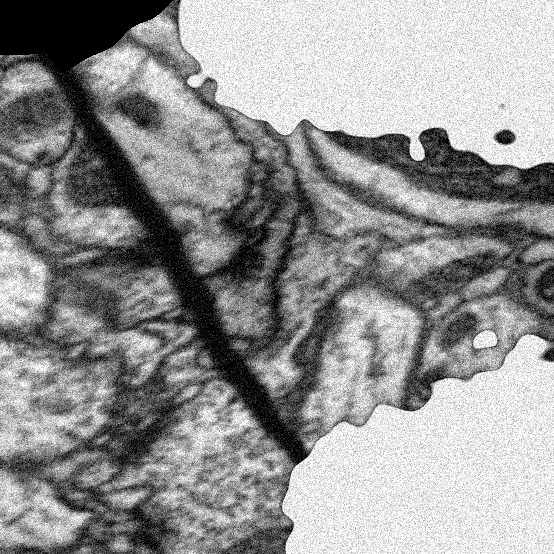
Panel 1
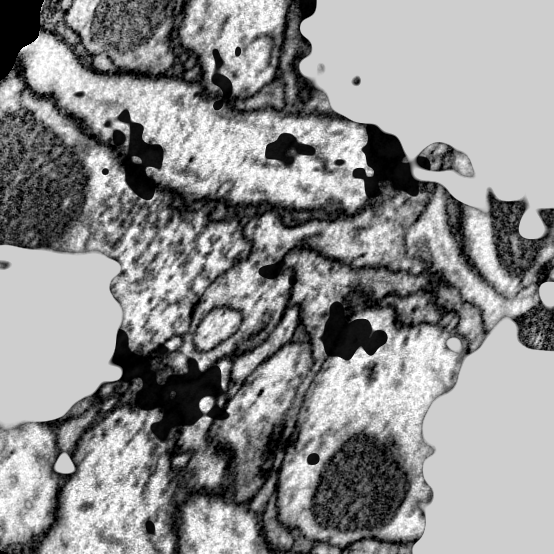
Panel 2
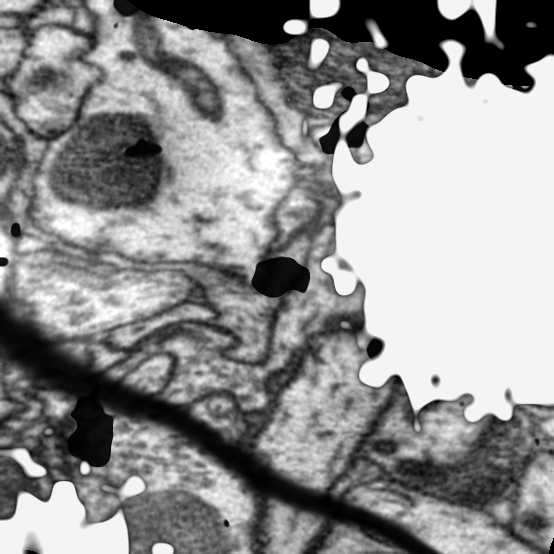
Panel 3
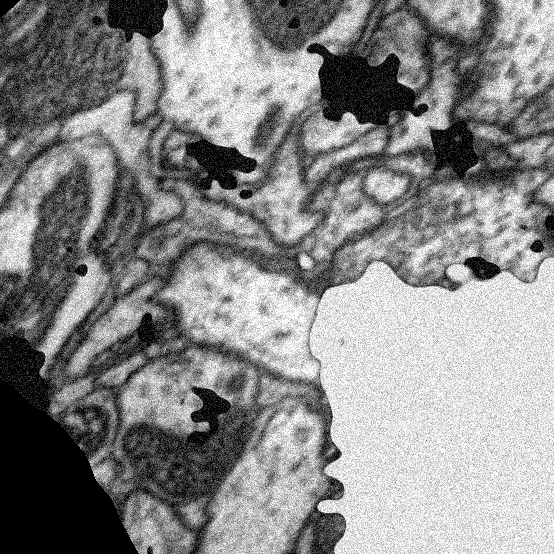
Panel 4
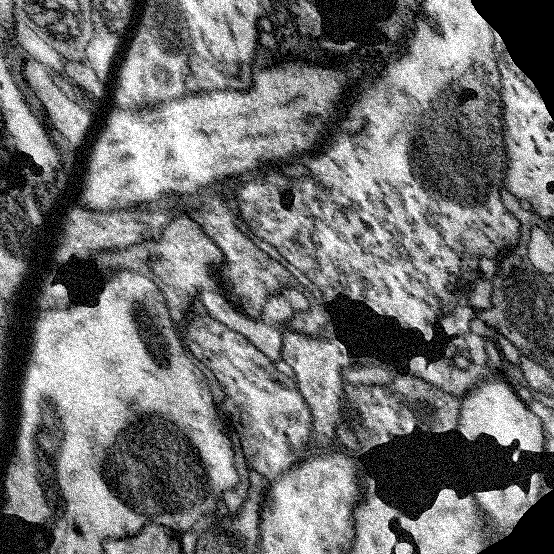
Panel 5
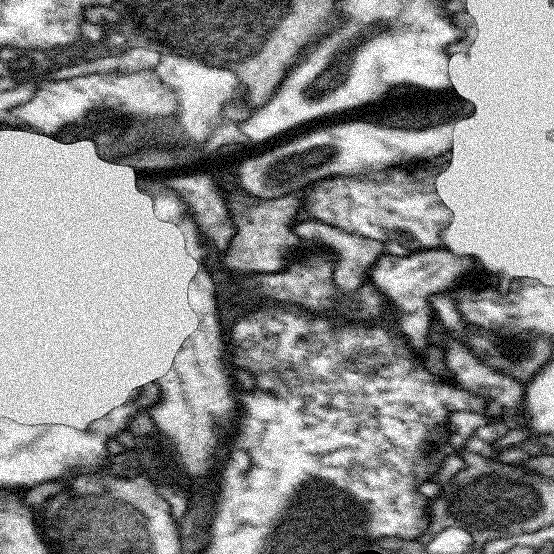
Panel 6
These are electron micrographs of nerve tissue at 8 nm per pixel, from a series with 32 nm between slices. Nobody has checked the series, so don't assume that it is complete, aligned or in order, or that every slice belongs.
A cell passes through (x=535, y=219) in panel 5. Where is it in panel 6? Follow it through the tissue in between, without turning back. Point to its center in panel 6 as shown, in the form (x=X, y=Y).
(x=489, y=499)

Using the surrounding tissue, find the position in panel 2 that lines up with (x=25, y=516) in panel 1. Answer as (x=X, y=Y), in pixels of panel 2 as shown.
(x=15, y=447)

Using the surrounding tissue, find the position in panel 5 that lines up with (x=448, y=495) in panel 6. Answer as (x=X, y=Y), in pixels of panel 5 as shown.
(x=502, y=277)

